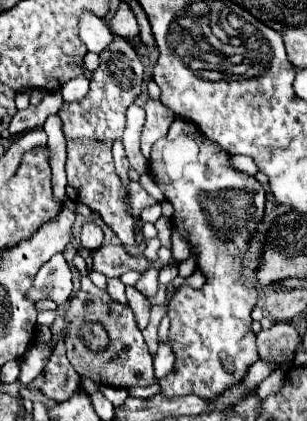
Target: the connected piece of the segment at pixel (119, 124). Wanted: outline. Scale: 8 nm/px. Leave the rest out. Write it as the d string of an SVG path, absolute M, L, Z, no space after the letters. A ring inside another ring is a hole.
M115 36L113 44L101 52L101 66L93 72L91 88L79 102L65 102L61 106L59 118L63 122L63 136L67 140L67 198L89 206L89 210L99 212L103 222L121 238L123 246L137 254L137 244L133 238L133 224L139 212L147 206L157 204L139 182L131 182L131 192L125 196L119 176L115 174L111 146L121 140L125 130L125 112L135 102L141 92L143 64L135 54L133 46L123 38Z

